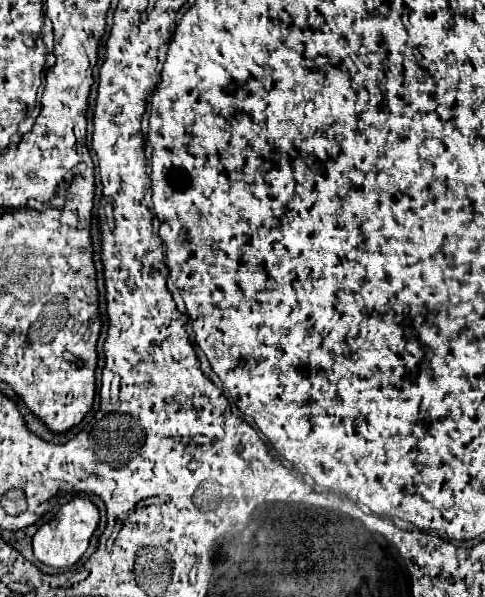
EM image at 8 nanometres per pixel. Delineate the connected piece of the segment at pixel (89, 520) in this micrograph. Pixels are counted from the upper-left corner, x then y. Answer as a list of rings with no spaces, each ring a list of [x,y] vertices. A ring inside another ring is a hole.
[[[74,497],[72,501],[68,501],[66,505],[60,507],[60,511],[54,515],[54,519],[44,523],[36,531],[36,535],[32,539],[36,559],[40,563],[48,565],[48,567],[54,567],[54,569],[72,567],[84,555],[84,551],[88,549],[90,537],[92,537],[98,521],[100,521],[100,513],[94,507],[94,503],[90,499],[86,499],[86,497]]]

